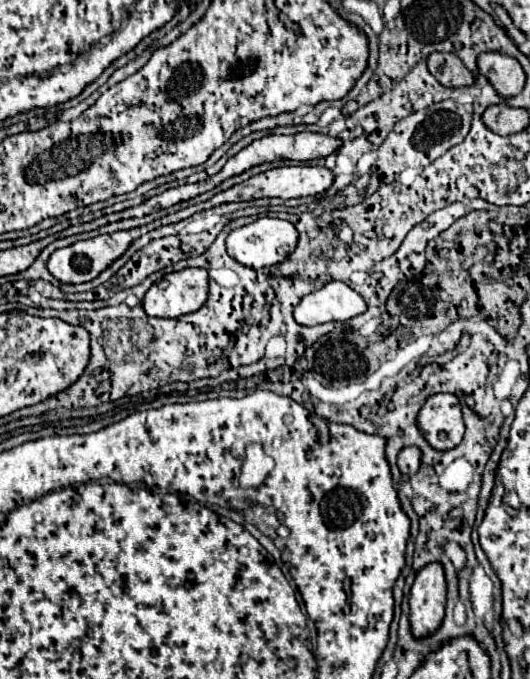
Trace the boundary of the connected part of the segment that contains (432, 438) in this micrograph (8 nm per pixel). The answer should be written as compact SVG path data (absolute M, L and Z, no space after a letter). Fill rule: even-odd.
M436 393L428 397L420 409L418 427L434 449L446 451L456 447L464 435L464 419L458 397L452 393Z

